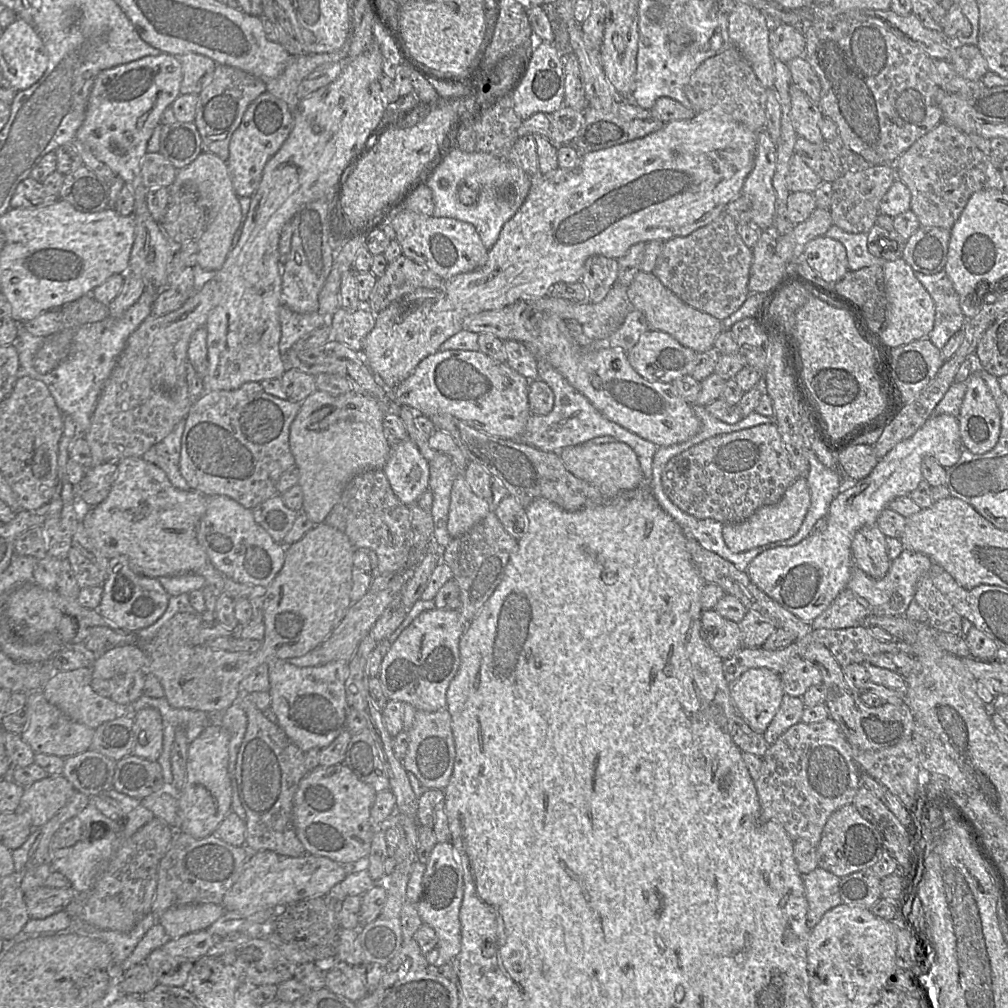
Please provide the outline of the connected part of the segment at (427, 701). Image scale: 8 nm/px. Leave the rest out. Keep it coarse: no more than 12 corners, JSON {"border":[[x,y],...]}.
{"border":[[421,612],[383,659],[388,699],[446,709],[467,622]]}

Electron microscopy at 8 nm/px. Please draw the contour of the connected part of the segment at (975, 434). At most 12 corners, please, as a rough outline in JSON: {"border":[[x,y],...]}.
{"border":[[971,373],[957,417],[961,441],[984,454],[999,439],[1001,413]]}

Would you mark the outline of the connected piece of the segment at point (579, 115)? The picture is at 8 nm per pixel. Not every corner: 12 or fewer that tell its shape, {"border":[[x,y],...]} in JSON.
{"border":[[564,105],[550,114],[549,140],[559,149],[577,136],[583,112]]}

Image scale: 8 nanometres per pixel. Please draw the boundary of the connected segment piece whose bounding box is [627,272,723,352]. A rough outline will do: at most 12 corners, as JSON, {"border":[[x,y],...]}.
{"border":[[653,273],[627,288],[651,329],[696,352],[721,320],[685,303]]}

